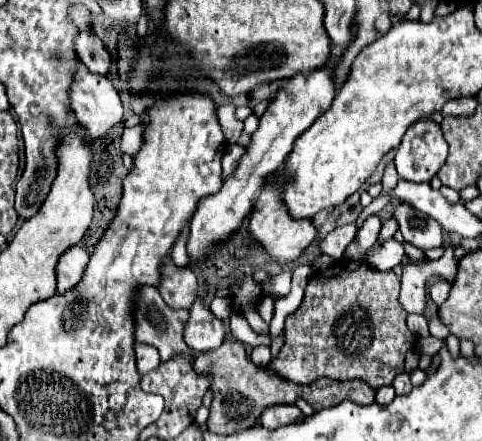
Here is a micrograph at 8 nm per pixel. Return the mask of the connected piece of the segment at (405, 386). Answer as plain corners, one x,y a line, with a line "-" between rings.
403,372
403,374
399,374
397,378
395,378
395,382
393,382
393,388
395,388
395,392
397,394
409,394
411,392
411,380
409,380
409,374
407,372

